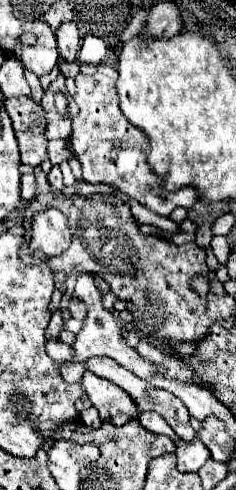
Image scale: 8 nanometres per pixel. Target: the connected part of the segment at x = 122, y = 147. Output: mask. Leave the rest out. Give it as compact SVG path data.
M100 64L98 72L92 76L76 76L74 102L78 104L80 112L74 118L70 144L74 158L82 166L84 180L90 184L110 184L160 216L168 216L178 206L192 208L198 200L194 188L180 188L176 192L164 192L164 188L160 188L160 180L156 180L156 174L150 170L146 160L148 138L136 126L128 124L118 106L116 76L118 72L106 64Z

